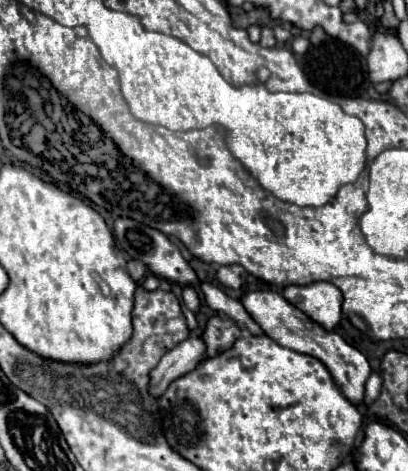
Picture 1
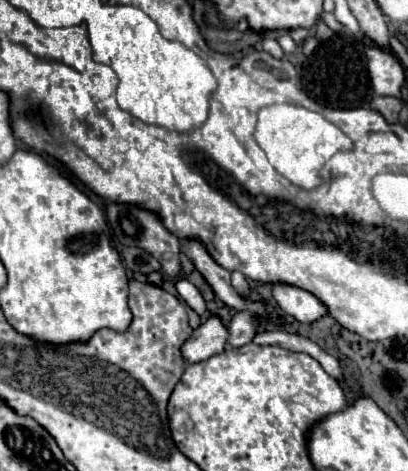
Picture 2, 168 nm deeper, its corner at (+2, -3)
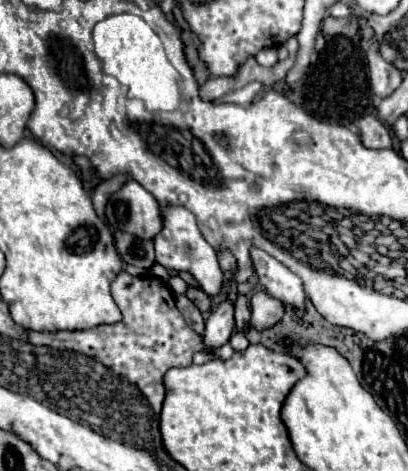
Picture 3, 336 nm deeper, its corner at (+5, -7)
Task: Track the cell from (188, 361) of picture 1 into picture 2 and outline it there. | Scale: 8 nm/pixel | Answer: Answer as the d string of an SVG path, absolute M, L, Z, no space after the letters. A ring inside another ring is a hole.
M219 316L207 318L197 330L193 330L191 338L183 344L183 356L187 362L201 362L225 350L229 338L229 330Z

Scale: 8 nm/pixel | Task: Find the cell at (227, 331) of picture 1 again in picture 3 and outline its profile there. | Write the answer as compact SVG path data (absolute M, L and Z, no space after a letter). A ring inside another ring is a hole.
M254 292L250 304L252 304L250 326L258 332L272 328L284 314L284 306L278 304L278 300L268 296L266 292Z

